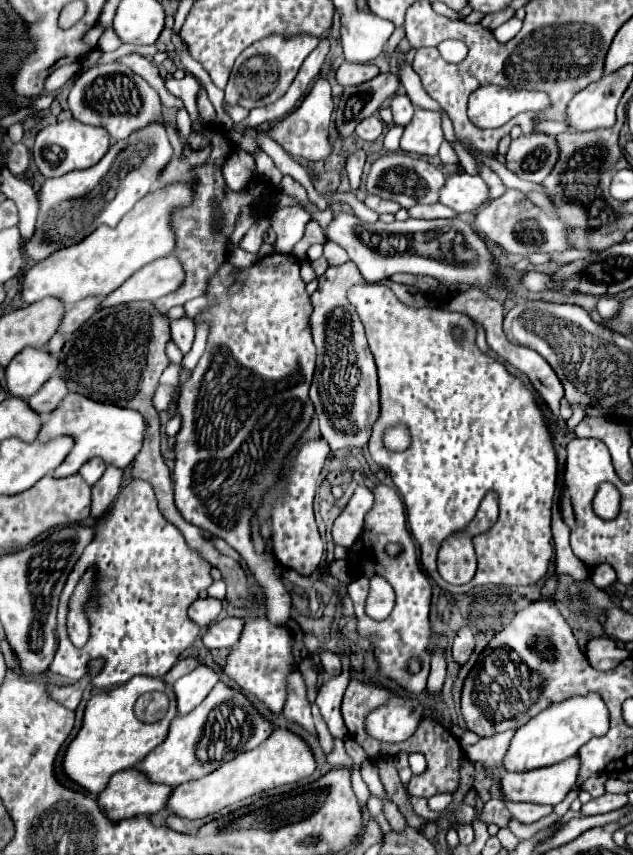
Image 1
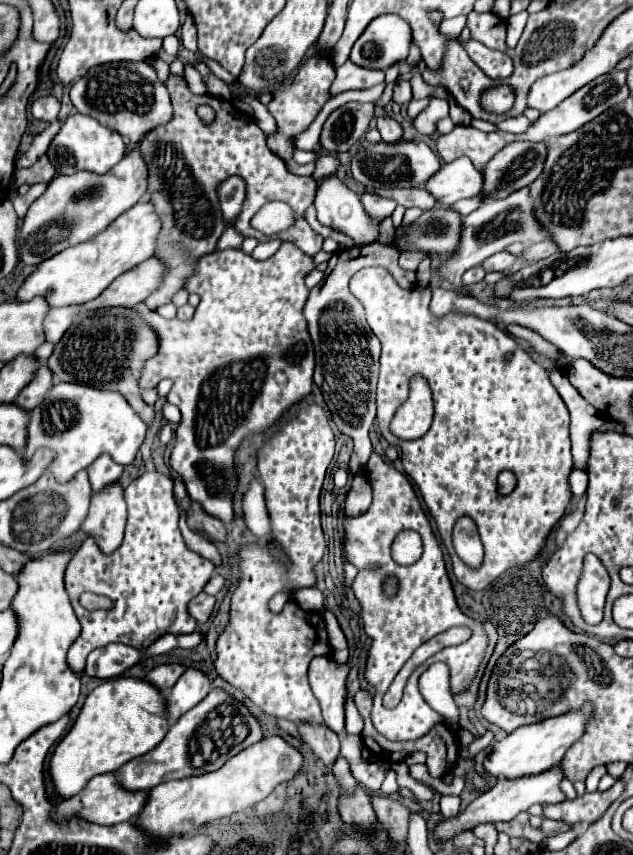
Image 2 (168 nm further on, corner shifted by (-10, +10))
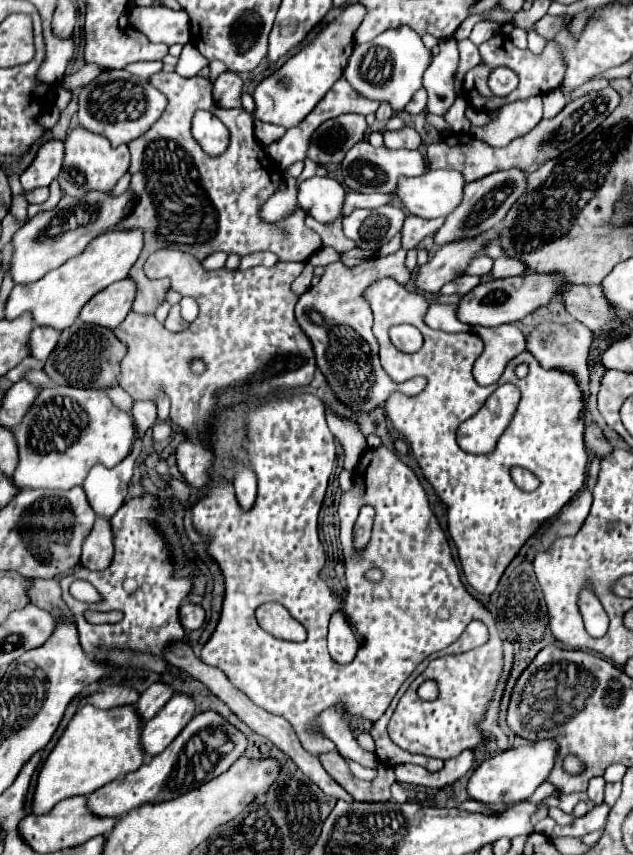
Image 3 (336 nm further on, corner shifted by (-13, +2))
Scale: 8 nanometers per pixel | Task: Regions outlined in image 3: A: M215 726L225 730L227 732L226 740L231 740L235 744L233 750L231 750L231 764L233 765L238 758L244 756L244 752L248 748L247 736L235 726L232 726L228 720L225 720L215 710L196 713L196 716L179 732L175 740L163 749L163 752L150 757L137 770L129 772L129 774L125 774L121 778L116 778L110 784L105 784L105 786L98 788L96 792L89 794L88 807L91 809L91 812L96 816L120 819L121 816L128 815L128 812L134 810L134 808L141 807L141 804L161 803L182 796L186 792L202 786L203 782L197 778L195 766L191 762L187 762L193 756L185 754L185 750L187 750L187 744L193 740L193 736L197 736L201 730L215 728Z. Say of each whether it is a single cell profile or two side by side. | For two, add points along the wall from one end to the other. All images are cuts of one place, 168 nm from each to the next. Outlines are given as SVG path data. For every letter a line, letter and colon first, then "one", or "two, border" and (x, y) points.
A: one

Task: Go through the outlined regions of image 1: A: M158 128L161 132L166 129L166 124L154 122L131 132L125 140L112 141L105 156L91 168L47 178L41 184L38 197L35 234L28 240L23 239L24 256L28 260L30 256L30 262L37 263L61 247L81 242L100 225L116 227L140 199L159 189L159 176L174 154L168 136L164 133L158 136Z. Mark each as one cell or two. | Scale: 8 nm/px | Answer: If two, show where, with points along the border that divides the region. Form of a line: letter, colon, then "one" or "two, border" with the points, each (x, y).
A: one

